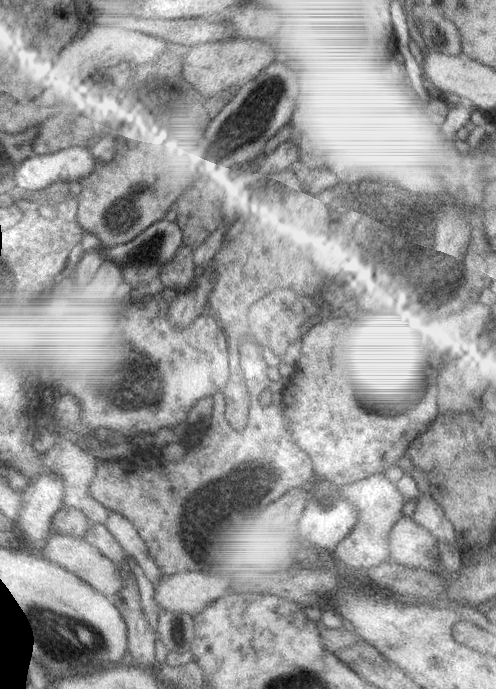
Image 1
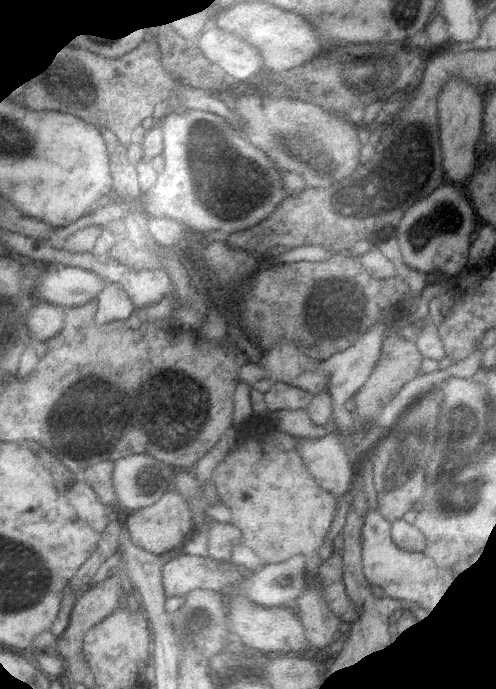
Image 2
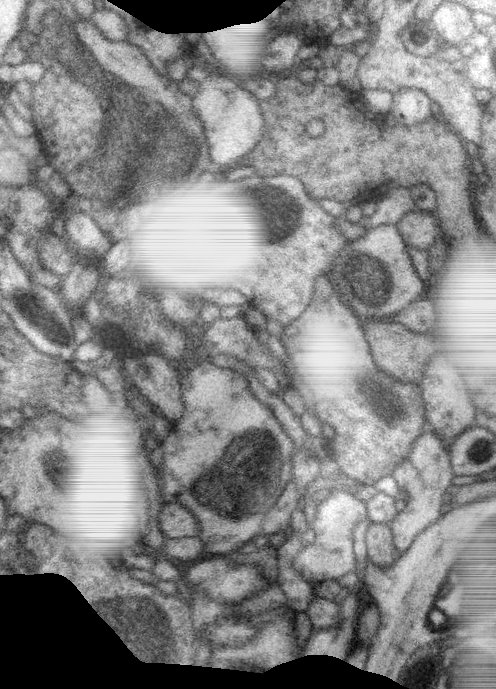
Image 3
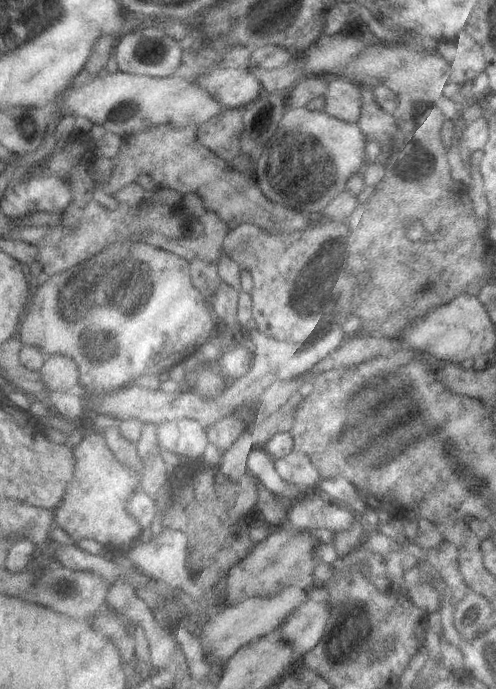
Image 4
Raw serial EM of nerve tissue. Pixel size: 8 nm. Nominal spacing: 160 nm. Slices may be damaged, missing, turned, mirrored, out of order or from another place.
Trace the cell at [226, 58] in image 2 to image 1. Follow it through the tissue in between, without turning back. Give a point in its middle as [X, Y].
[75, 164]

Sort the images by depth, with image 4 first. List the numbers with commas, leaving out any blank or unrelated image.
4, 3, 1, 2

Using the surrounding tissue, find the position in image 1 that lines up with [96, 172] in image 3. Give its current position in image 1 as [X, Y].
[357, 187]

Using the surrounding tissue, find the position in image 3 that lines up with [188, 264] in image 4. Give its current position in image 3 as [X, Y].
[259, 389]

